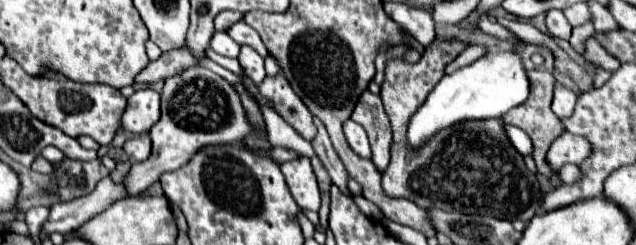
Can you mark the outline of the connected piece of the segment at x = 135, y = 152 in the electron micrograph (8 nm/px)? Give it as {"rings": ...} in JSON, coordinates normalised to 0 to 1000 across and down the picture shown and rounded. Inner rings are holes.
{"rings":[[[231,547],[212,555],[212,563],[206,563],[206,571],[200,571],[200,580],[193,588],[193,612],[197,612],[197,629],[203,637],[203,653],[209,653],[209,661],[225,661],[225,653],[231,653],[234,629],[237,629],[237,563],[234,563]]]}

